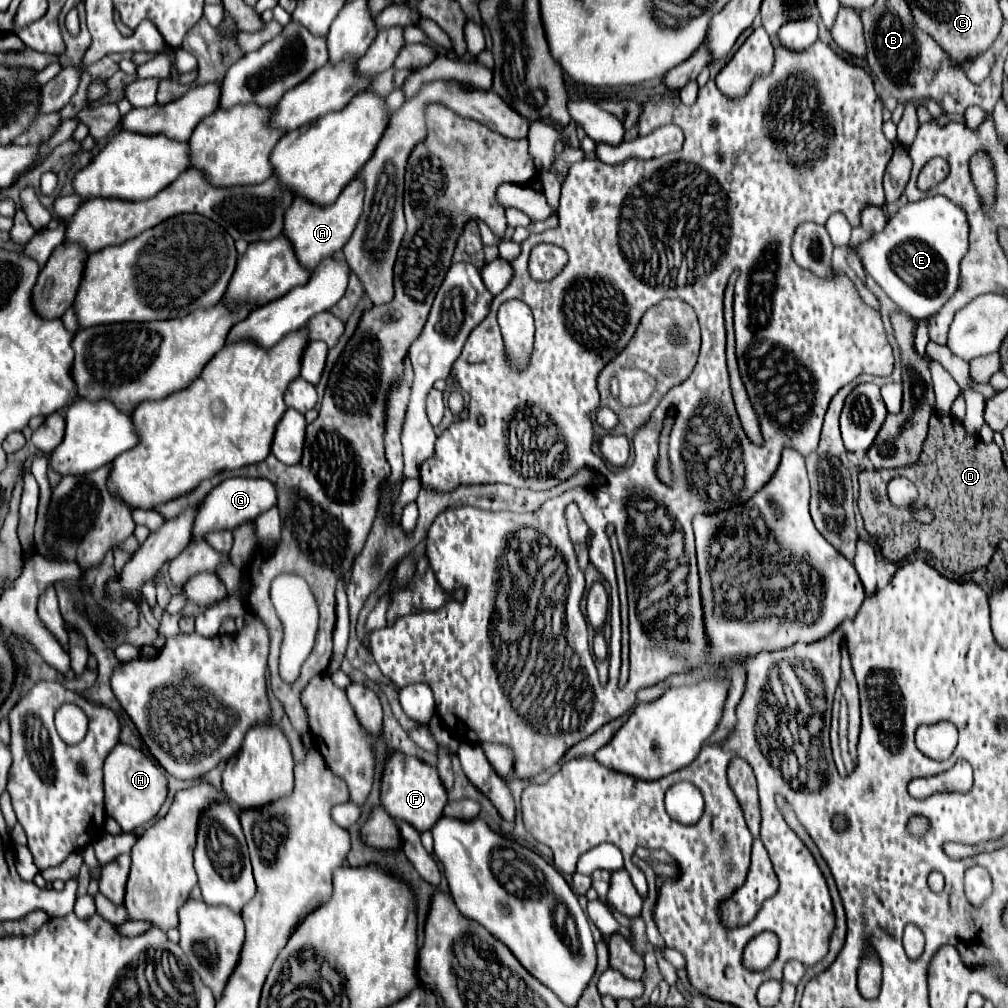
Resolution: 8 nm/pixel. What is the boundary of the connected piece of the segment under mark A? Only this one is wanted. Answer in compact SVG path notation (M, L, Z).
M356 178L342 190L338 200L330 208L322 208L322 210L308 208L308 204L302 204L302 200L294 200L290 208L284 212L282 234L292 242L298 262L308 272L314 272L322 260L338 256L342 252L346 240L352 236L356 228L358 216L362 212L362 200L364 200L364 184Z

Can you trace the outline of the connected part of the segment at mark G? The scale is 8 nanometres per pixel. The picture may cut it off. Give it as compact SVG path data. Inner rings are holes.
M230 478L214 486L202 506L198 508L198 516L194 518L192 526L192 540L204 540L206 534L218 530L234 530L244 522L252 522L256 516L266 512L268 508L276 506L276 490L264 478Z

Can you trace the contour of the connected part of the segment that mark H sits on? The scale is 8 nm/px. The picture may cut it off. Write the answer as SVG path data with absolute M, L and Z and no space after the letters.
M118 742L104 762L104 790L106 814L114 818L124 832L132 832L158 814L168 794L168 778L150 754L130 744Z

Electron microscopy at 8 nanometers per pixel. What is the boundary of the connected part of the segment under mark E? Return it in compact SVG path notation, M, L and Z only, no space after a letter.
M932 196L902 206L878 234L866 240L858 254L868 274L882 290L914 320L938 312L956 292L960 280L960 260L968 250L966 212L946 196Z

